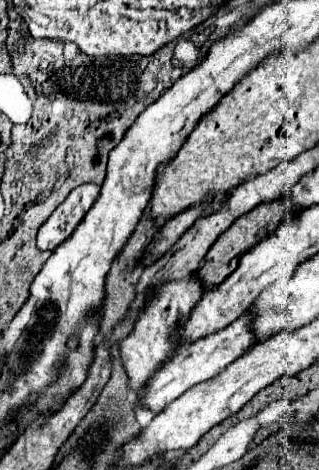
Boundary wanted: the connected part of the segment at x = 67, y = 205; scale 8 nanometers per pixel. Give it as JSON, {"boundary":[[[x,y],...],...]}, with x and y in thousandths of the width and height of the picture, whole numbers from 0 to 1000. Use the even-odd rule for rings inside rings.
{"boundary":[[[257,391],[232,400],[213,413],[213,421],[176,443],[169,455],[157,455],[157,464],[119,489],[119,502],[113,502],[119,528],[169,532],[182,519],[194,519],[232,494],[232,485],[257,472],[270,451],[301,430],[307,413],[313,413],[307,391]]]}

